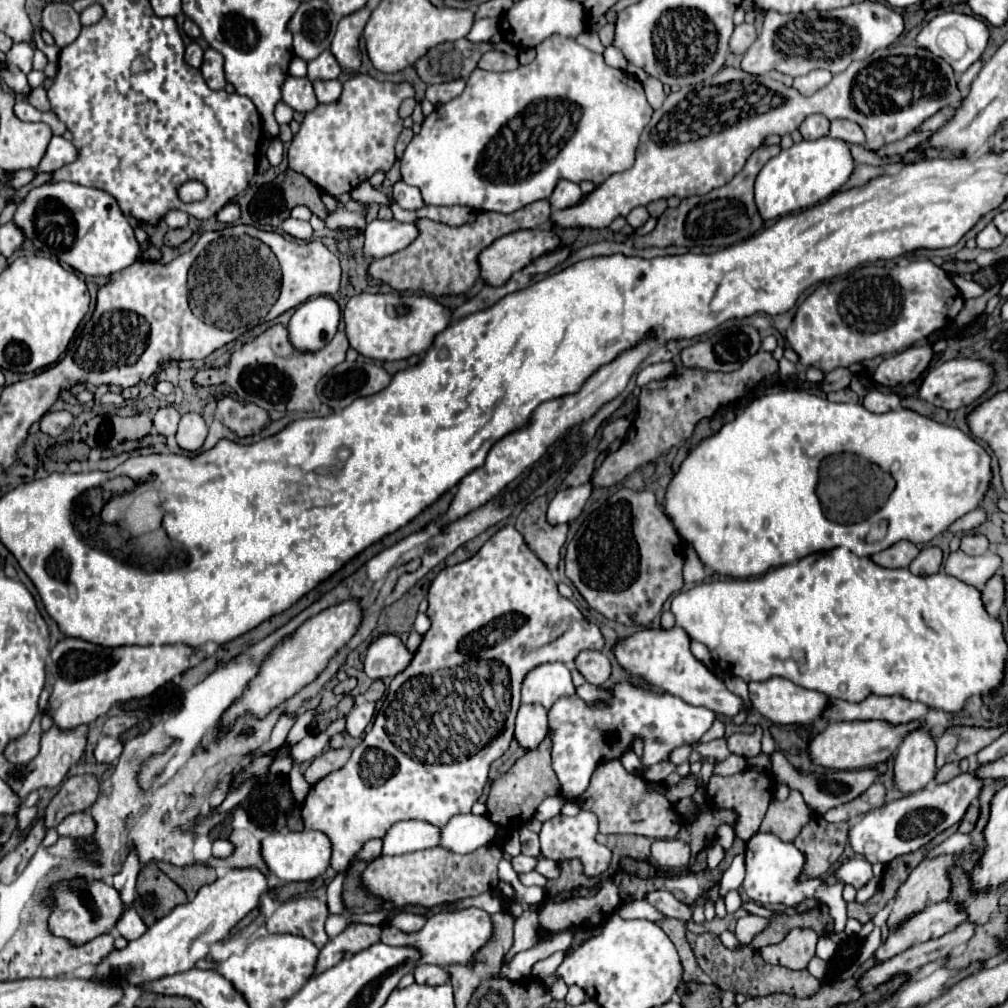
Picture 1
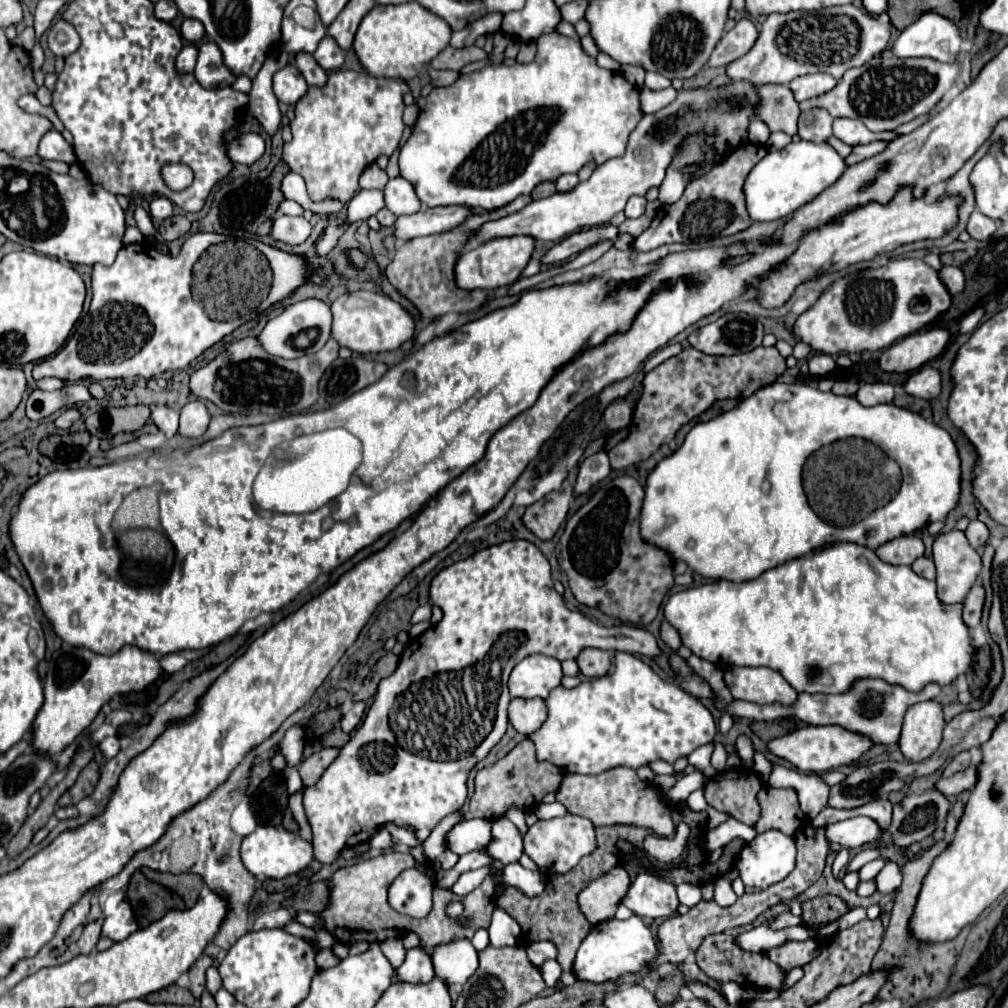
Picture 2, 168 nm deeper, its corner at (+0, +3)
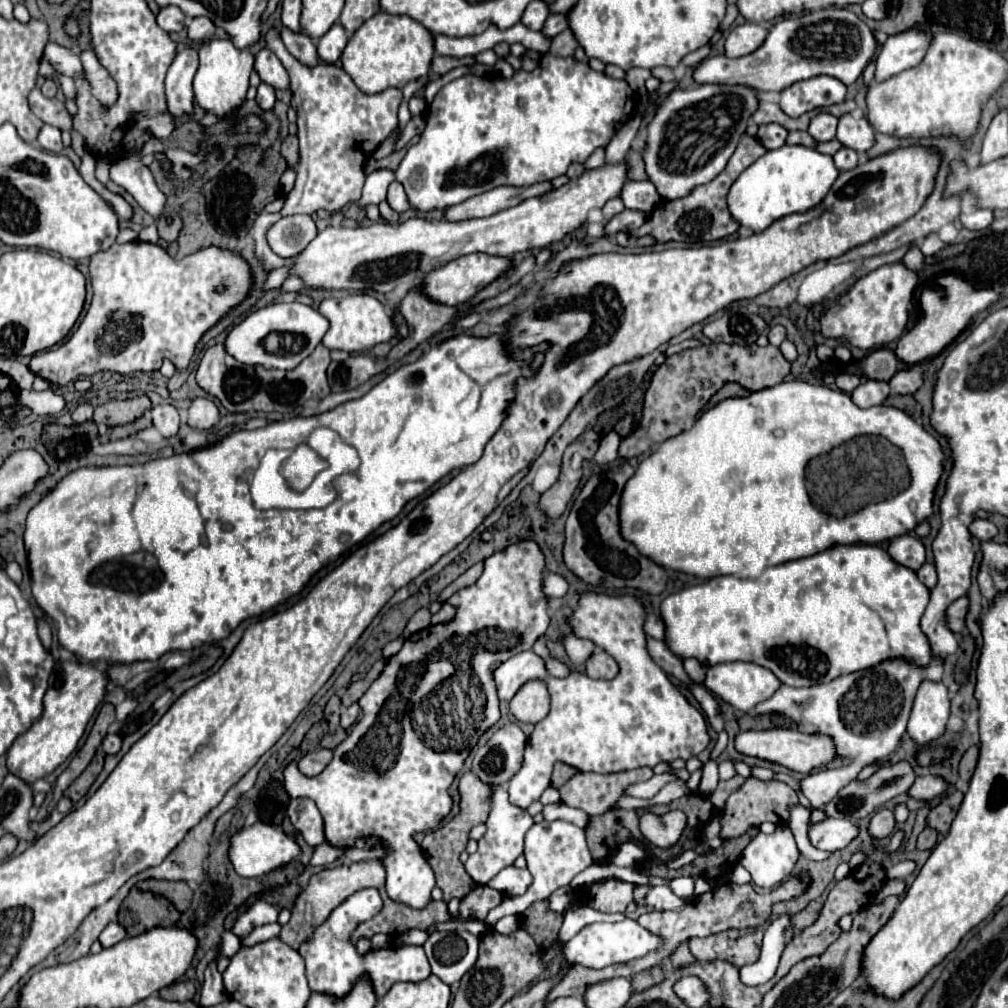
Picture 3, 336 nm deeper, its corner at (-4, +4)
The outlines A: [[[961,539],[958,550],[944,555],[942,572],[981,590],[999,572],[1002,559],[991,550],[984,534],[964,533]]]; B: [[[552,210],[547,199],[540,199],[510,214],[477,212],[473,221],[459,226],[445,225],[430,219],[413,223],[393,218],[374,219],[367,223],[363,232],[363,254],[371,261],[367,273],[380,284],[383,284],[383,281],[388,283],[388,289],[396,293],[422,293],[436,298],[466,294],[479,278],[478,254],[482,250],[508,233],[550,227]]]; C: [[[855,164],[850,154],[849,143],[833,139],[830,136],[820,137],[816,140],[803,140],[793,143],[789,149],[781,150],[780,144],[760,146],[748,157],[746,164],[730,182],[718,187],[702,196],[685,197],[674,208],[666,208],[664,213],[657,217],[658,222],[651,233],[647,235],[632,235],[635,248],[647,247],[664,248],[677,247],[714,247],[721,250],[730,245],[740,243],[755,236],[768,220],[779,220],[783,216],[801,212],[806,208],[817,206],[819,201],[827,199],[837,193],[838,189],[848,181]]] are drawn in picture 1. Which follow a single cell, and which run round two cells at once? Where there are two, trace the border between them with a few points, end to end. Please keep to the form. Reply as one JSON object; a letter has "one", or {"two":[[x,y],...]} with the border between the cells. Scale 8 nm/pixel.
{"A":{"two":[[959,549],[961,548],[971,555],[980,555],[990,550]]},"B":{"two":[[417,222],[419,234],[405,247],[371,261]]},"C":{"two":[[780,149],[759,169],[753,182],[753,200],[757,213],[763,221]]}}

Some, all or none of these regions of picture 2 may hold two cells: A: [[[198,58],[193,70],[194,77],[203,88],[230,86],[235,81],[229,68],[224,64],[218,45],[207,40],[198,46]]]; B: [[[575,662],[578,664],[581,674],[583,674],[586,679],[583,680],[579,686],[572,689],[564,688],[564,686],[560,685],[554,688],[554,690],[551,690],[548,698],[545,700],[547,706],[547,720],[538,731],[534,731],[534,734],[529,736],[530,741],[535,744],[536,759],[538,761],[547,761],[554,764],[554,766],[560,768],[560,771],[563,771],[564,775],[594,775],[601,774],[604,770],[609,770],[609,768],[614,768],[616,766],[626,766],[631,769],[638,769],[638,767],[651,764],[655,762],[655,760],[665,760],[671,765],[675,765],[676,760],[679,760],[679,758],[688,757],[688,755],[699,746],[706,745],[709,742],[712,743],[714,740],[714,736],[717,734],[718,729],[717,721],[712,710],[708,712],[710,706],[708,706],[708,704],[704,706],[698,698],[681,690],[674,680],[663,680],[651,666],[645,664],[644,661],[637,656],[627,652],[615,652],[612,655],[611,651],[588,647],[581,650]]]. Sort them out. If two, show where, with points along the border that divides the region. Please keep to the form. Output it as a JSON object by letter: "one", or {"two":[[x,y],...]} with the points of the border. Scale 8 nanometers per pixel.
{"A":"one","B":{"two":[[613,655],[609,672],[586,679]]}}

